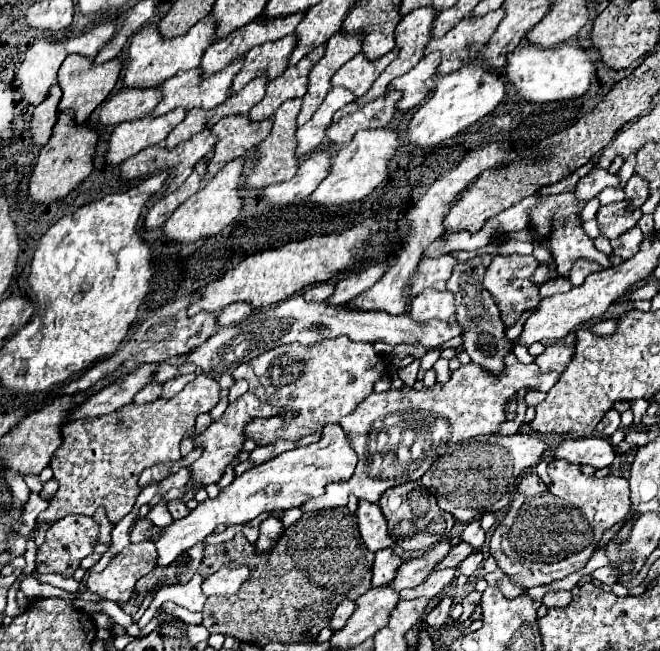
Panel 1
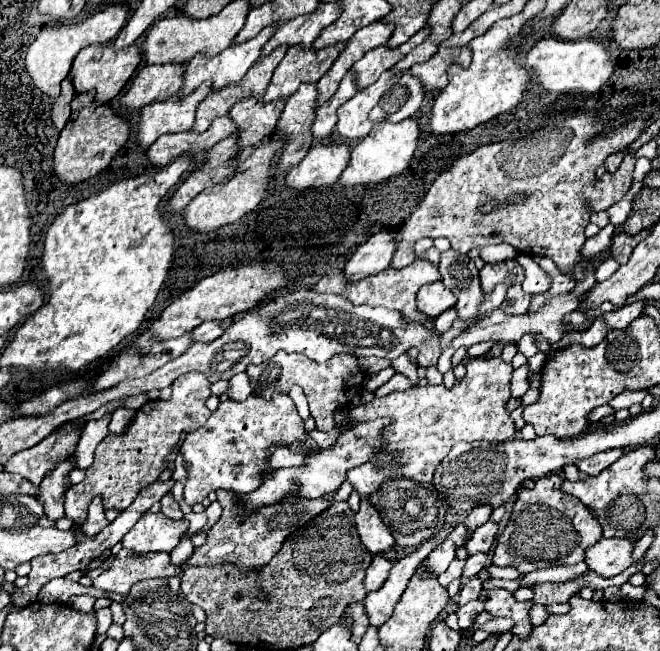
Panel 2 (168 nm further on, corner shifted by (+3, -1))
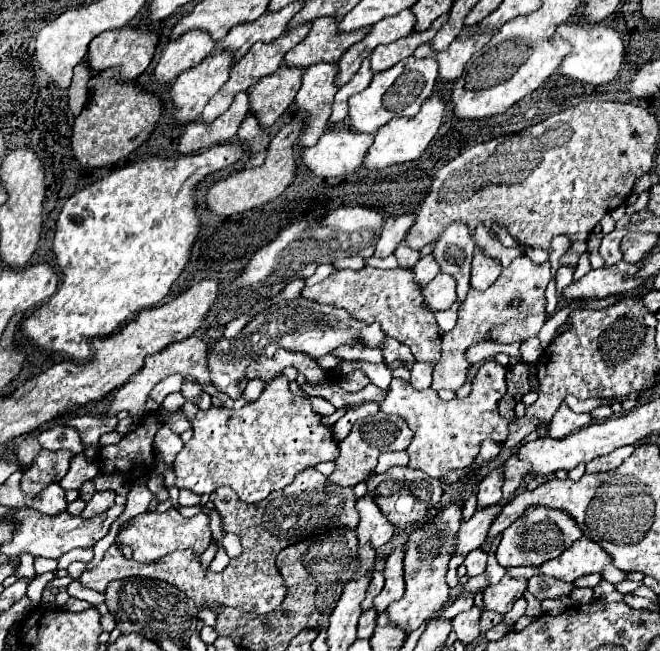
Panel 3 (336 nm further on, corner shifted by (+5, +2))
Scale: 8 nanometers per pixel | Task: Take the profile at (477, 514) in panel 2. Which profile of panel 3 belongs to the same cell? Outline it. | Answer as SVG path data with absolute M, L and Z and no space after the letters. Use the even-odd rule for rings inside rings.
M503 467L493 469L481 483L479 483L479 491L477 491L477 499L479 499L479 507L489 507L495 505L497 501L501 501L501 485L503 485Z

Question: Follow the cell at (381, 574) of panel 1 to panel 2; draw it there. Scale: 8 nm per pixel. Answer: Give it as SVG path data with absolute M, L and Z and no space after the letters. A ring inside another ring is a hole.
M377 554L371 562L371 566L367 568L367 576L365 576L365 590L379 590L383 586L383 582L389 576L389 570L393 568L393 562L387 560L383 554Z

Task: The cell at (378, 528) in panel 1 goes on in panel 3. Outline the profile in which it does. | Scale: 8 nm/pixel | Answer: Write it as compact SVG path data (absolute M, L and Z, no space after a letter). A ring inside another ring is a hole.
M367 493L357 501L357 511L359 511L359 525L357 525L357 539L361 545L371 543L373 549L385 545L391 537L395 527L389 523L389 519L381 513L373 497Z

